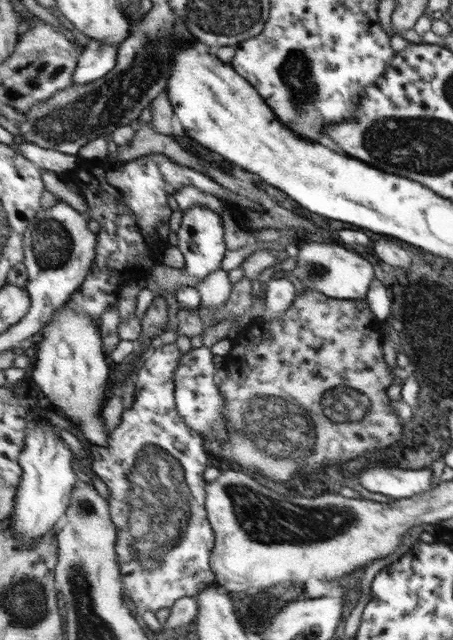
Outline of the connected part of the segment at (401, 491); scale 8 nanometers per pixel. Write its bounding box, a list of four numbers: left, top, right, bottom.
[358,466,434,500]

